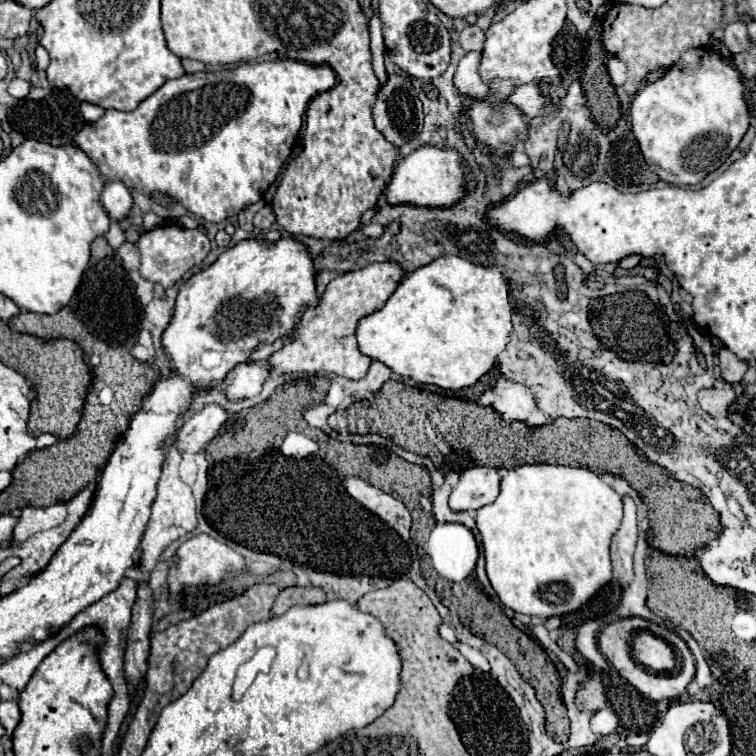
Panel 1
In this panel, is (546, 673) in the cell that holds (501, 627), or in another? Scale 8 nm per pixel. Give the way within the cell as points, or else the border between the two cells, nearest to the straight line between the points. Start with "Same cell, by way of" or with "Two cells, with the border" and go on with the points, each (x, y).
Same cell, by way of (523, 663), (533, 667)

